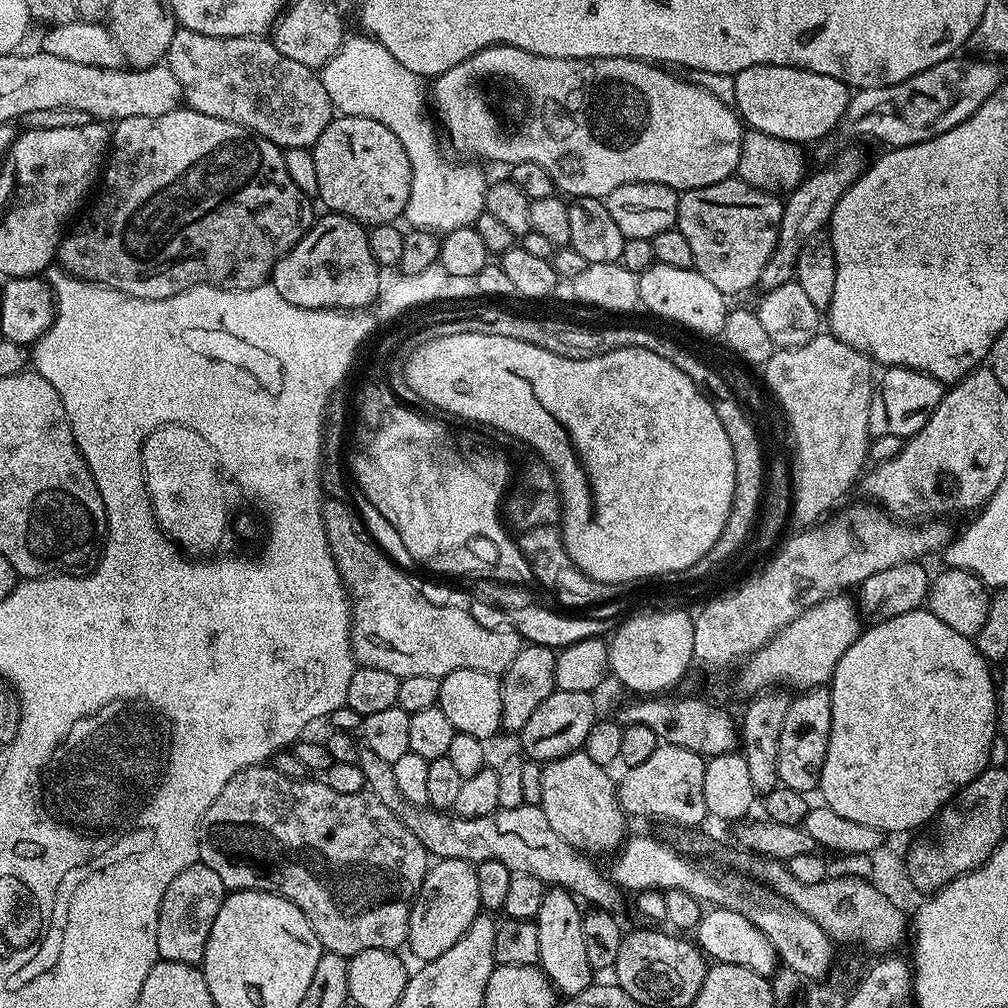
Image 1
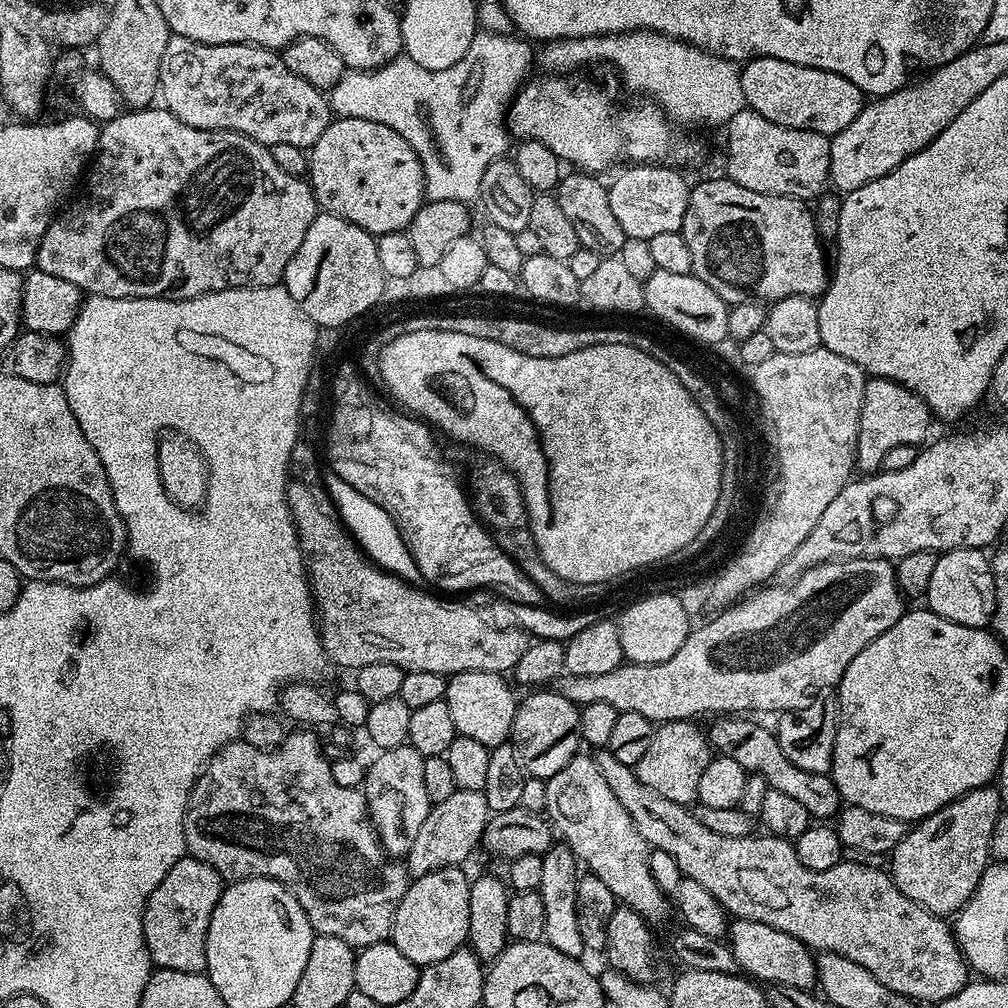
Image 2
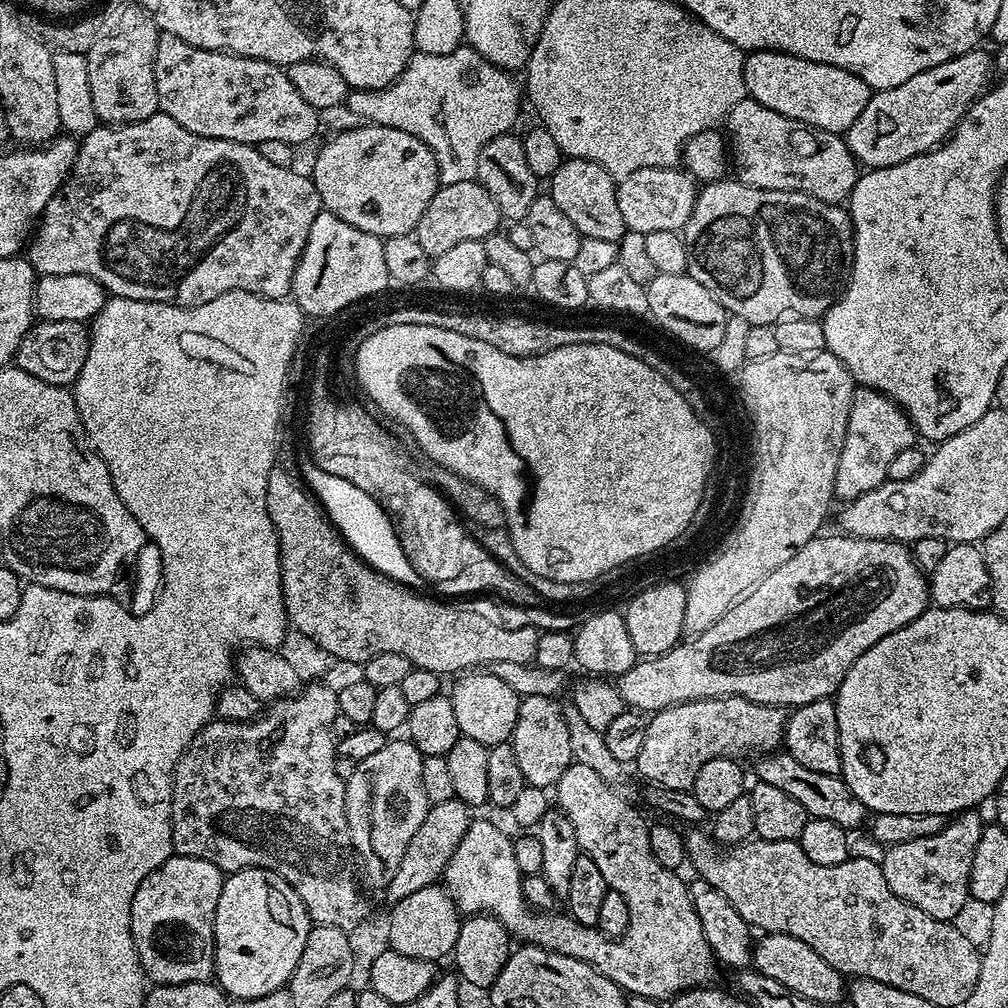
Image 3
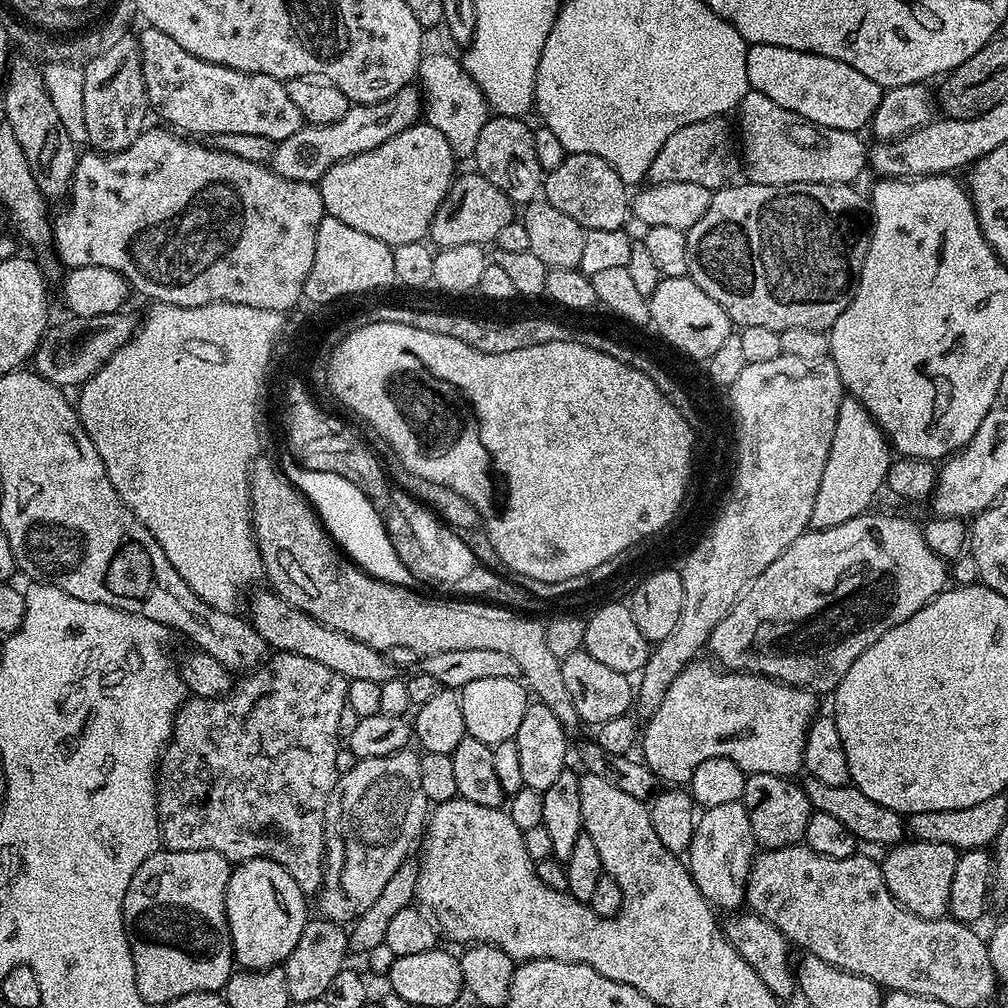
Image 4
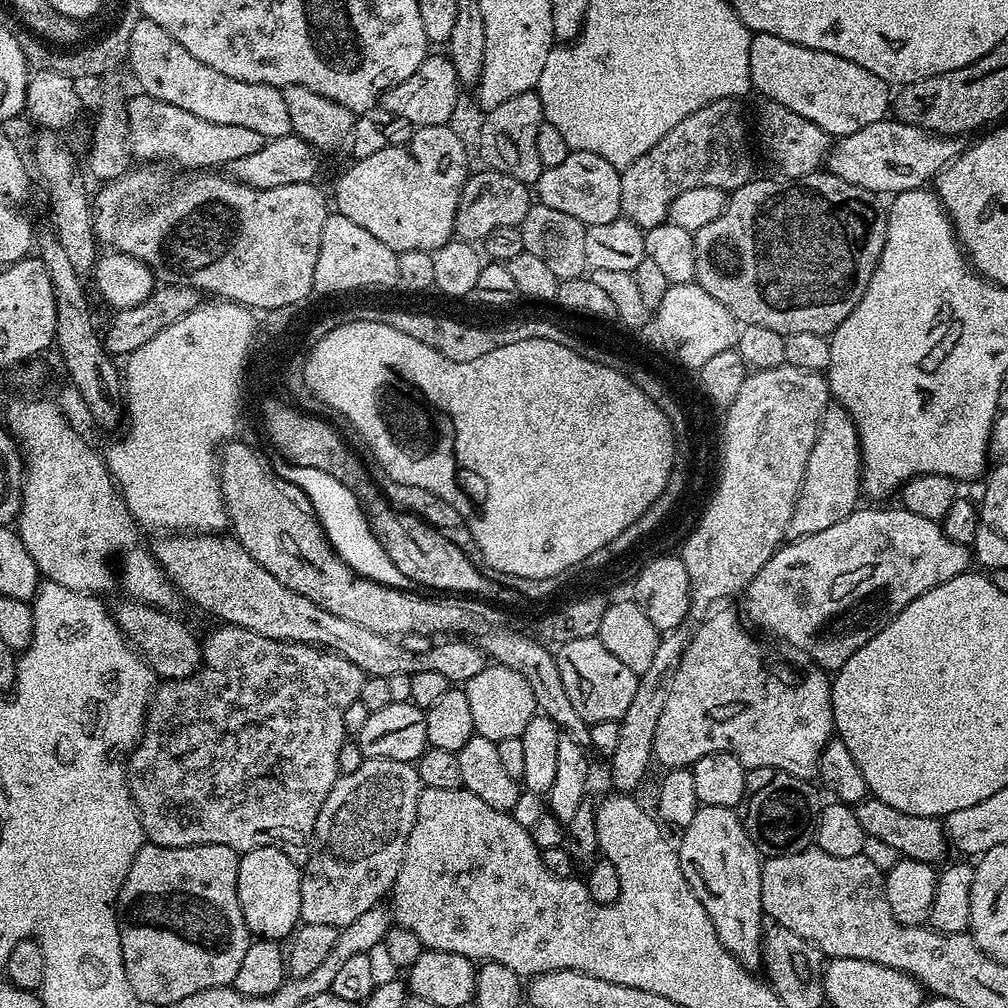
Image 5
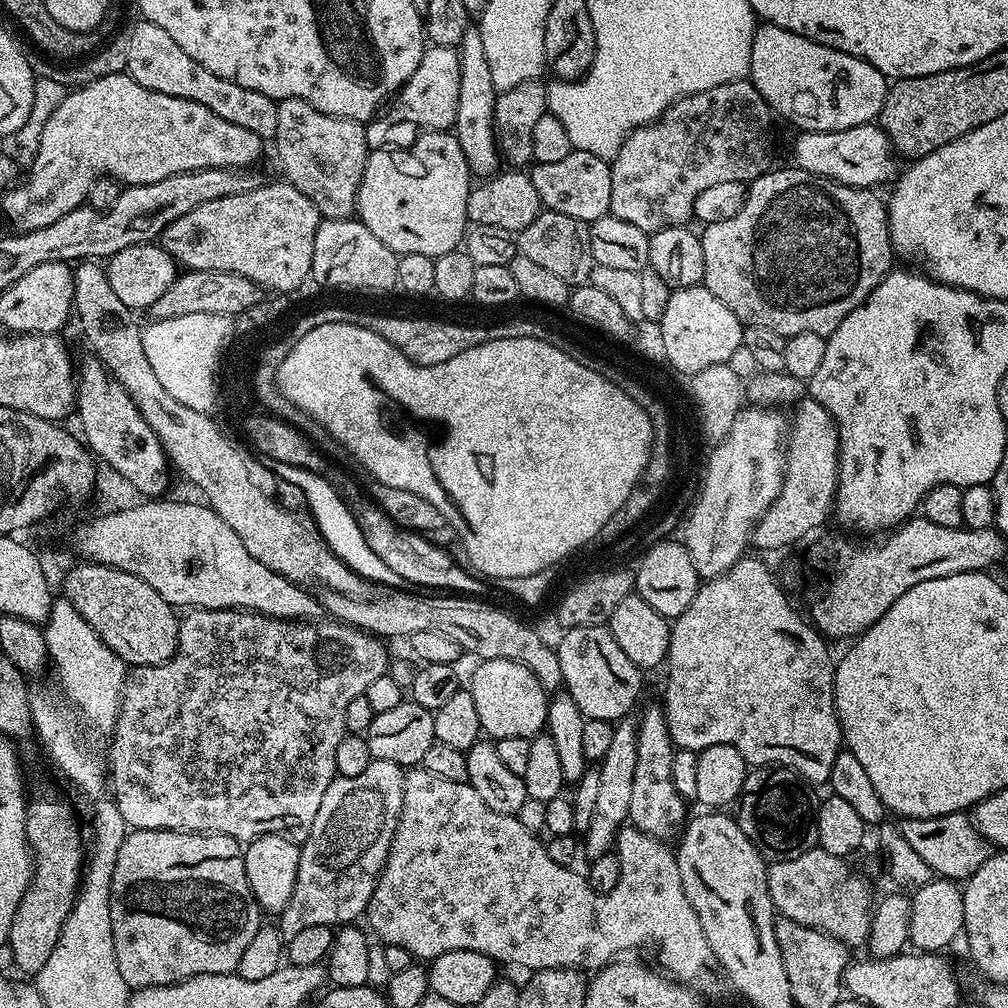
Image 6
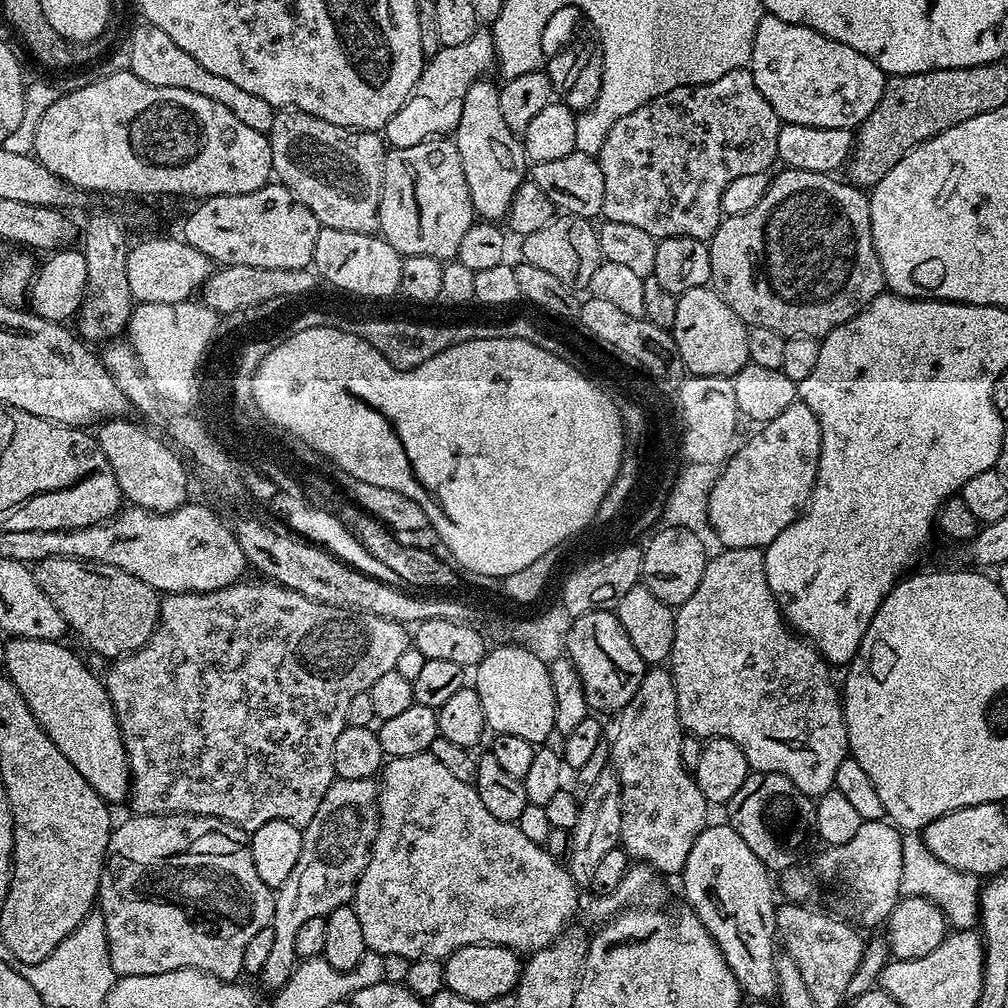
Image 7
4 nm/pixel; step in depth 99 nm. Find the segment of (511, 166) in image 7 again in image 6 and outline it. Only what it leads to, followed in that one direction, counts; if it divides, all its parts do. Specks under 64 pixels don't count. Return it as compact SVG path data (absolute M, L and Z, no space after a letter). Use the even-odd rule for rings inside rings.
M470 26L466 34L462 34L458 45L460 54L460 85L458 86L458 114L454 125L456 141L462 146L462 154L466 154L468 167L476 178L487 178L496 175L502 168L502 149L496 138L494 110L498 91L490 74L486 60L485 47L479 27Z

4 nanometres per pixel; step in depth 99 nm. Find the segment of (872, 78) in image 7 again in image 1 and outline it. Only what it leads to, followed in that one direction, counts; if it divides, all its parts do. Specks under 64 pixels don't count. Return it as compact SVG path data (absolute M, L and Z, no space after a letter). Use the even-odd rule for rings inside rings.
M759 64L735 73L734 98L735 111L749 129L756 129L782 140L803 142L802 140L820 140L823 136L830 135L839 126L840 119L848 116L850 89L838 78L830 78L826 74L818 74L805 68Z

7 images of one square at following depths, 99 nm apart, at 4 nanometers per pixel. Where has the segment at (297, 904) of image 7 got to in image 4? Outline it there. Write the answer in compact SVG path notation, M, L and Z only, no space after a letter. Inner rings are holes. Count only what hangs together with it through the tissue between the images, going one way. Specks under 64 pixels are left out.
M403 750L386 757L357 759L354 770L339 773L332 797L328 799L328 809L324 815L324 880L320 884L318 901L319 915L335 924L351 925L357 916L366 914L374 906L378 894L390 882L394 870L409 859L408 852L421 839L430 815L430 805L426 794L422 794L422 781L418 775L420 756Z

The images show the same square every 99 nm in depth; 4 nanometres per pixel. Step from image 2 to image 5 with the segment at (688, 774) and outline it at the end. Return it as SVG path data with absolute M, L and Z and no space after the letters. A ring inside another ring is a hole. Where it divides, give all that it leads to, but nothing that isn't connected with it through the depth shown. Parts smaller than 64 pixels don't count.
M717 611L715 614L709 615L693 631L692 640L682 654L682 663L678 666L678 674L674 674L674 687L670 690L670 698L666 698L666 710L662 710L662 715L658 718L658 730L654 730L652 755L655 763L657 765L661 764L664 770L687 768L694 762L698 762L698 758L706 758L706 754L725 752L726 754L734 754L734 758L738 758L738 762L742 762L745 769L773 768L774 770L782 770L786 774L794 774L803 780L811 781L819 773L822 750L834 736L834 725L832 723L832 682L829 673L825 669L815 666L795 668L792 664L768 664L767 646L759 644L740 625L740 620L734 613L719 612Z

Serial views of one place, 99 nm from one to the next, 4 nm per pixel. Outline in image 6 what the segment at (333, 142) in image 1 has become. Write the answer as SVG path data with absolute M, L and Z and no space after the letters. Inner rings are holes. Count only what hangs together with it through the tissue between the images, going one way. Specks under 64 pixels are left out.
M424 130L411 141L407 150L385 146L369 151L366 170L356 199L355 215L391 252L400 256L426 254L433 258L457 251L463 245L468 219L468 193L474 187L472 169L462 154L462 146L451 131Z

